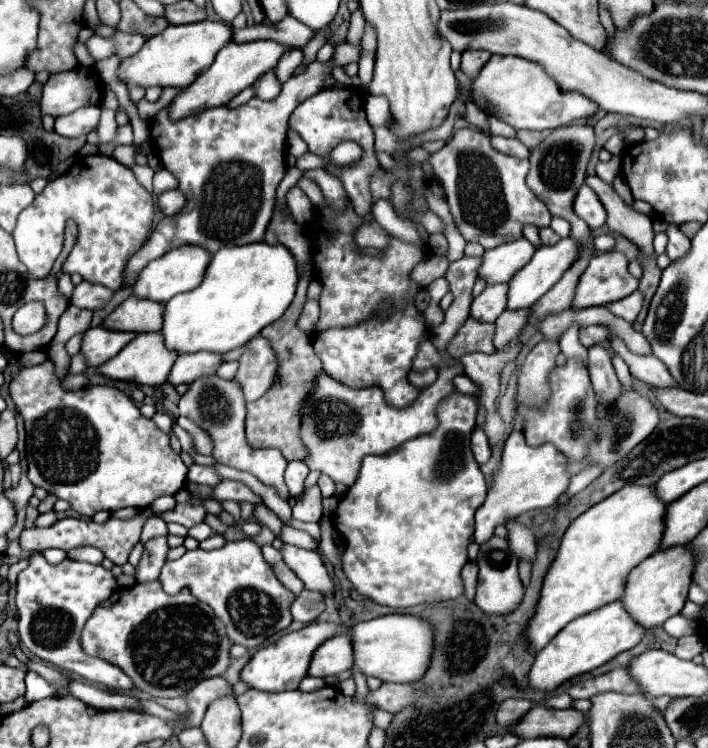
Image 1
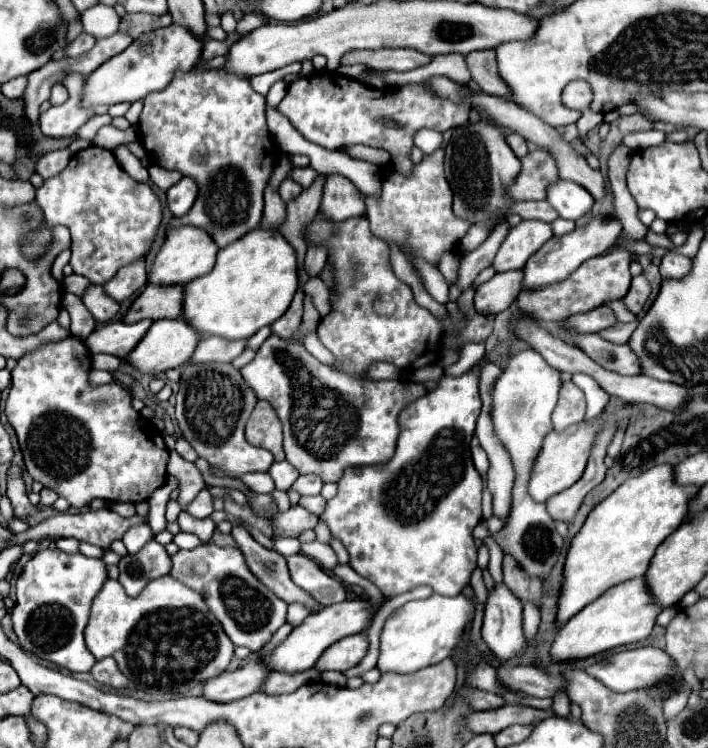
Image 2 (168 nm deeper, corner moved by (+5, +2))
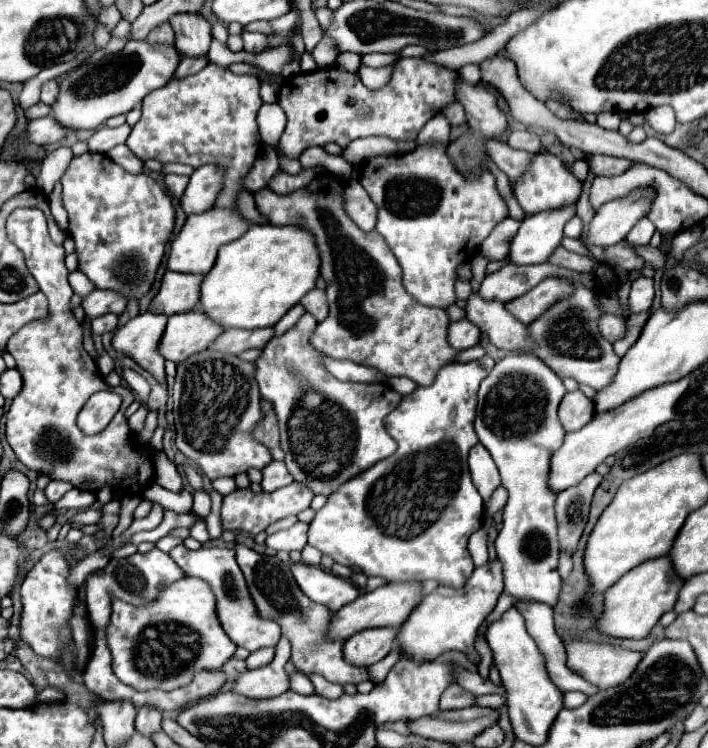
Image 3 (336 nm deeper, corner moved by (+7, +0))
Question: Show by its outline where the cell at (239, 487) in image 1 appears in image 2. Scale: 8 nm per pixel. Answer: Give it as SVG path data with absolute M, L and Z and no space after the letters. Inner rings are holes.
M205 488L197 494L197 498L187 506L187 512L193 514L195 518L207 518L213 512L213 496L211 496L209 488Z

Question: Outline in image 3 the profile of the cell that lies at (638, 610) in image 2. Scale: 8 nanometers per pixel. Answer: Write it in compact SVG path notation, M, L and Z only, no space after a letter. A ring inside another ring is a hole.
M661 556L653 560L645 560L633 570L629 570L617 584L613 584L605 592L605 608L601 614L601 624L597 626L603 634L615 638L645 638L651 628L659 622L659 618L673 610L679 588L683 586L683 578L673 574L671 556Z

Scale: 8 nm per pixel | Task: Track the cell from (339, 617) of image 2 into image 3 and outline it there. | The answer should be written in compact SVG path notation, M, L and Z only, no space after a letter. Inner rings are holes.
M421 582L411 584L385 584L373 592L361 594L355 602L343 606L339 612L331 616L331 632L337 638L349 638L355 632L365 628L381 628L381 626L401 626L409 618L409 612L421 602Z

